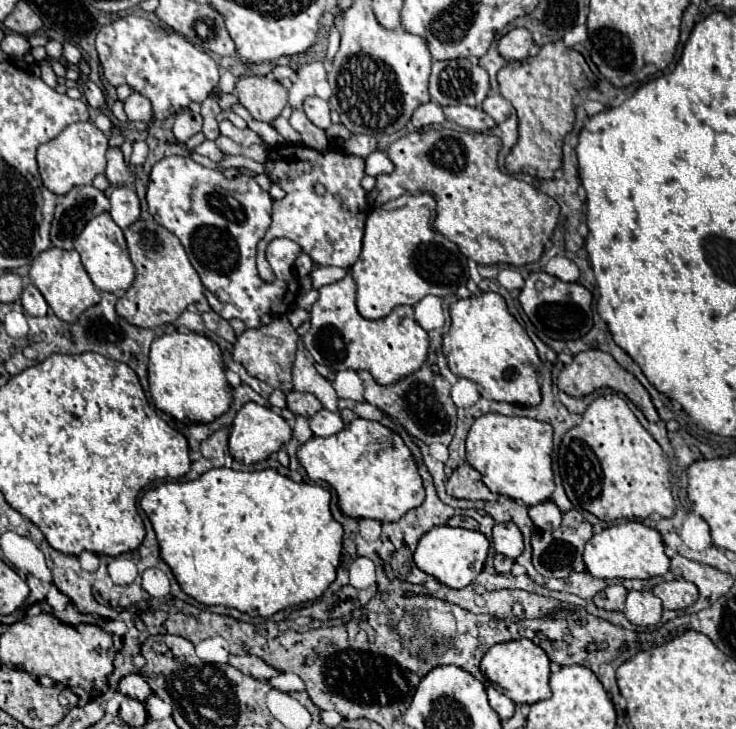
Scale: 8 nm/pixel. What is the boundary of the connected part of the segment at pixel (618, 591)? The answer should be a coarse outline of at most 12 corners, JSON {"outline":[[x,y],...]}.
{"outline":[[613,584],[593,598],[597,608],[623,612],[625,586]]}

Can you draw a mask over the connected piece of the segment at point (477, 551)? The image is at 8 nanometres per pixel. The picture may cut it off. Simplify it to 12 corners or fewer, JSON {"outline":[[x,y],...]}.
{"outline":[[437,526],[413,562],[461,590],[483,570],[489,540],[477,530]]}

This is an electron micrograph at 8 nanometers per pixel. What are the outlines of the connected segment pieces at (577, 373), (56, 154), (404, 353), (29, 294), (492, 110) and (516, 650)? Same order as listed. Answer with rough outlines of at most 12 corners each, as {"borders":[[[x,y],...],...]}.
{"borders":[[[585,350],[561,370],[569,396],[623,392],[657,422],[649,392],[607,352]],[[75,122],[37,148],[57,196],[105,172],[107,136]],[[351,274],[319,290],[303,342],[317,364],[381,386],[417,372],[411,306],[365,320]],[[27,284],[21,294],[29,316],[45,316],[49,306],[43,294]],[[499,94],[483,100],[485,110],[497,124],[513,114],[511,106]],[[531,640],[495,644],[481,672],[515,704],[551,696],[549,658]]]}

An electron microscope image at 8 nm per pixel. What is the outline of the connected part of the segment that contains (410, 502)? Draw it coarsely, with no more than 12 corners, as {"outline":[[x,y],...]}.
{"outline":[[355,418],[297,460],[349,518],[397,522],[425,500],[397,434]]}

